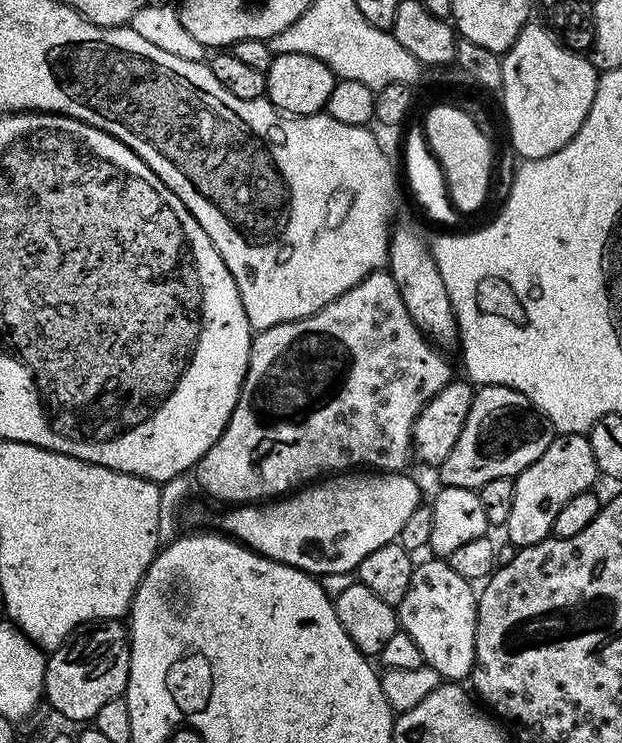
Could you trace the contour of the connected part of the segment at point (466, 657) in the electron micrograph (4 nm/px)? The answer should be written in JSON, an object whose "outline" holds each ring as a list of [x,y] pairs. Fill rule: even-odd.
{"outline":[[[427,558],[415,565],[410,590],[398,605],[398,624],[422,650],[422,658],[448,682],[471,677],[476,662],[476,601],[473,585],[462,574],[450,570],[447,559]]]}

